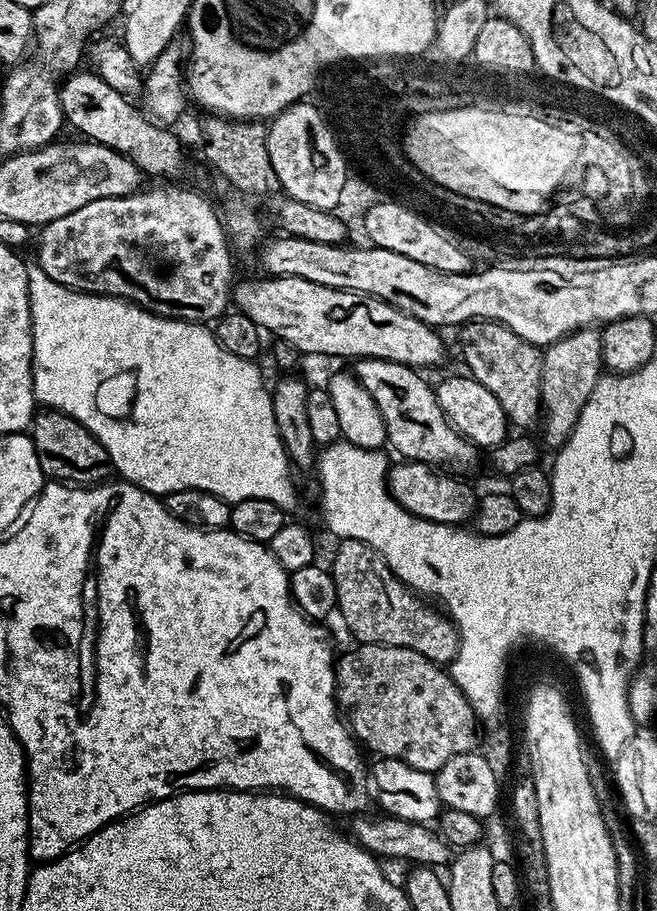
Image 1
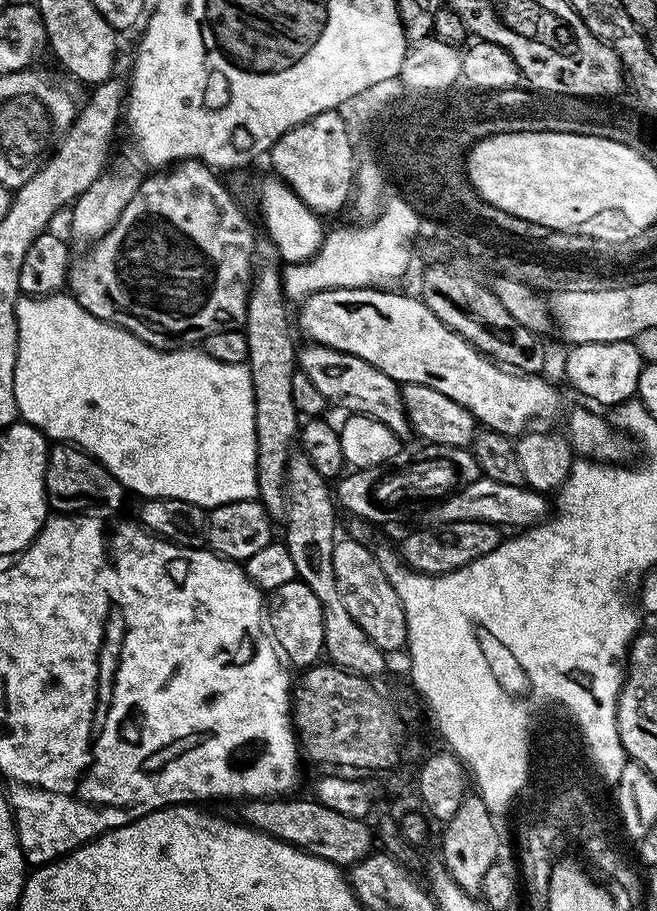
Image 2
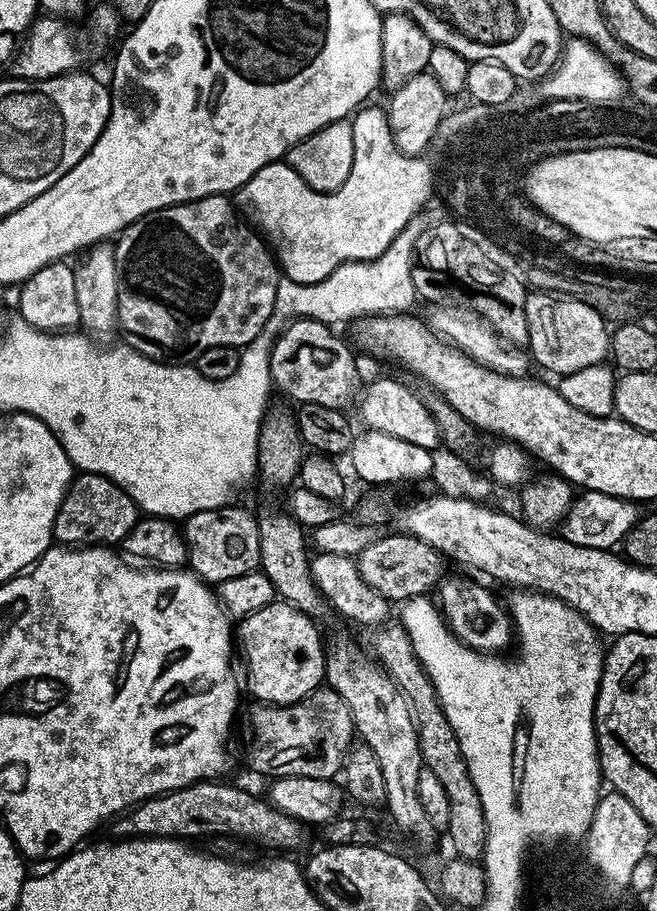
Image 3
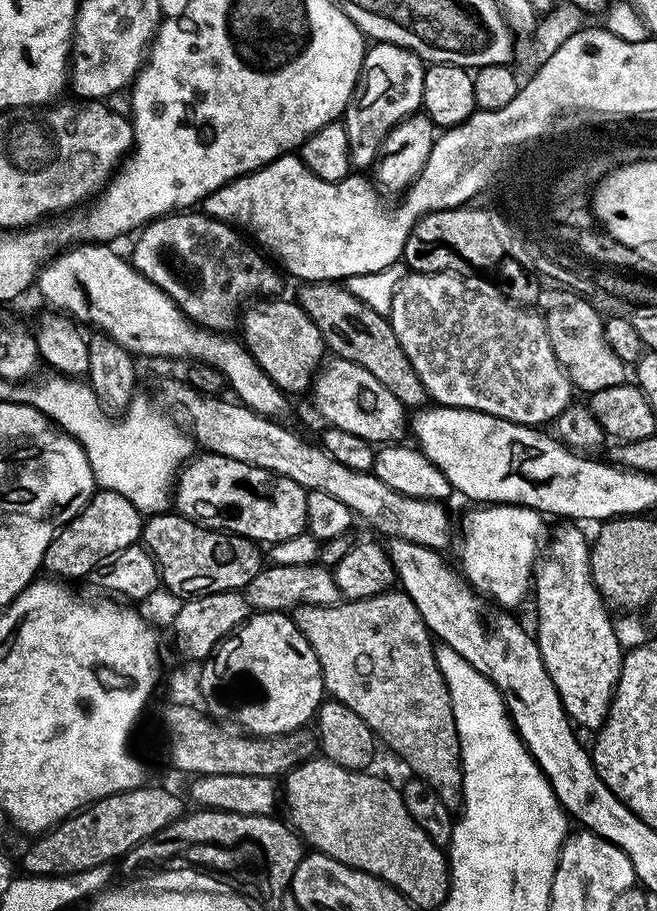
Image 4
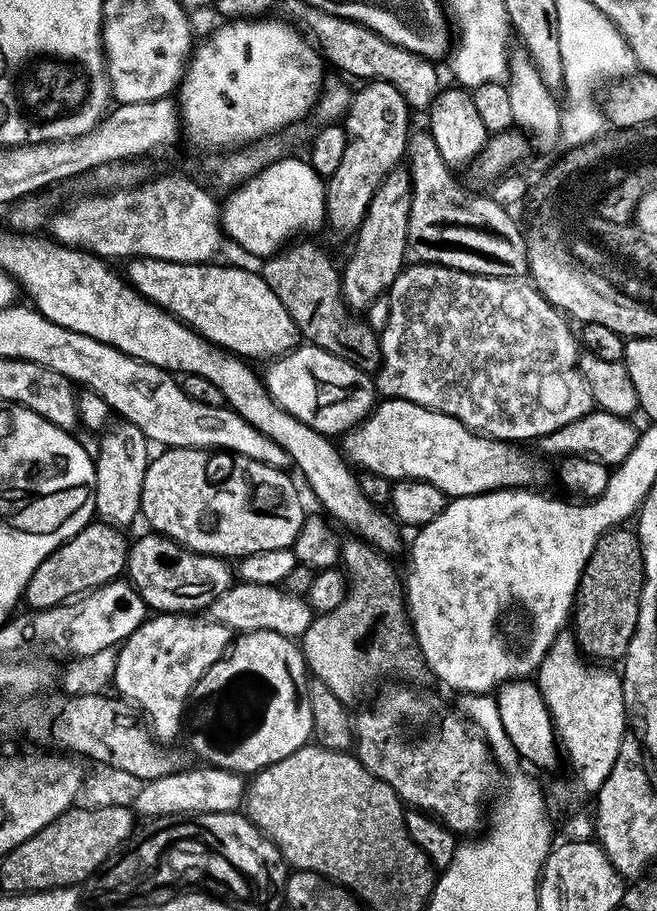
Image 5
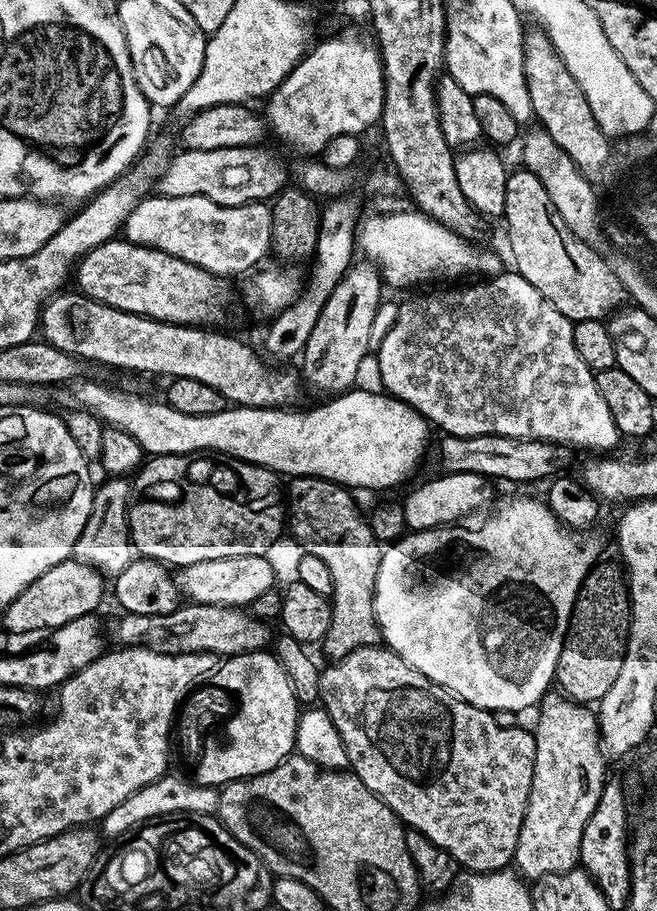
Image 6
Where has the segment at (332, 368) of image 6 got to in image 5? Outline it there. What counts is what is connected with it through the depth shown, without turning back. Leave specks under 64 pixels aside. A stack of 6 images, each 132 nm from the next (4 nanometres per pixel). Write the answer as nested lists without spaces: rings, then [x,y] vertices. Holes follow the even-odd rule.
[[[397,166],[382,178],[374,198],[364,215],[364,221],[354,233],[356,245],[352,248],[352,257],[348,265],[342,268],[342,287],[344,303],[349,309],[367,310],[374,301],[383,297],[392,287],[394,278],[406,267],[408,247],[408,227],[410,226],[410,206],[412,205],[412,174],[407,167]]]

